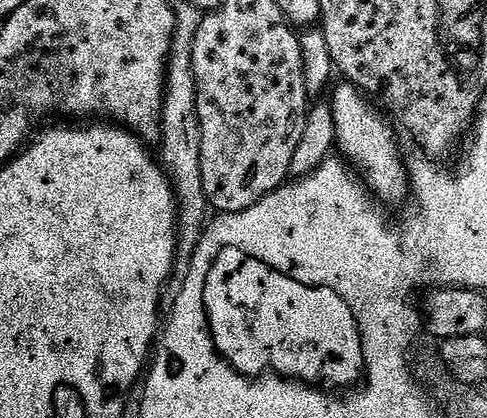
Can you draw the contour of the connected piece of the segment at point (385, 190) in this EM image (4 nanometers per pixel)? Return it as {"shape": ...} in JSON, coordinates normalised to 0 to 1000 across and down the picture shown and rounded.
{"shape":[[[700,194],[700,201],[692,211],[688,208],[682,211],[686,218],[680,249],[692,311],[690,349],[696,361],[702,361],[698,368],[710,383],[725,380],[717,383],[723,397],[735,411],[745,414],[747,435],[776,478],[789,481],[793,488],[815,483],[821,488],[842,464],[844,450],[836,390],[830,378],[823,383],[815,333],[807,325],[805,309],[799,306],[801,287],[723,199]]]}

